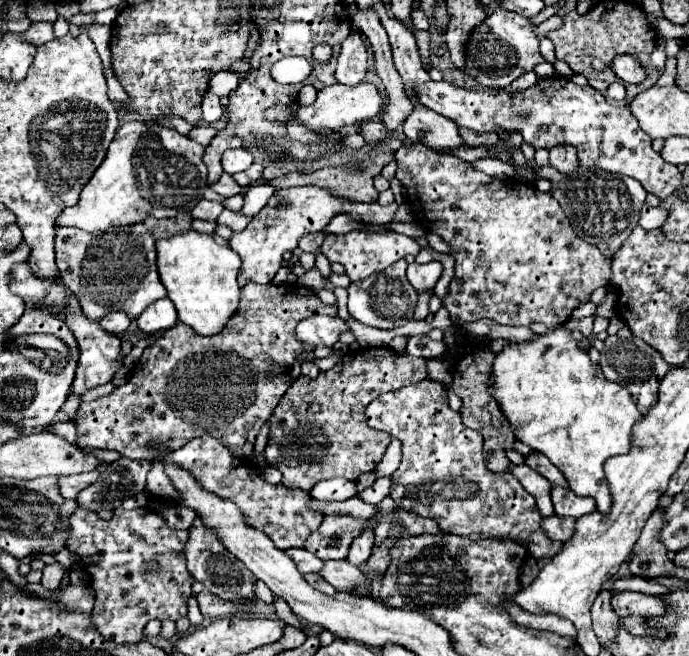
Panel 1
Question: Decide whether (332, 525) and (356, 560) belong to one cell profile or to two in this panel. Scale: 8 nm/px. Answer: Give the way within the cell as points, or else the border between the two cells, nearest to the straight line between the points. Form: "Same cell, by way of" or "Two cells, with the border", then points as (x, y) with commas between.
Two cells, with the border (347, 559), (353, 540), (356, 540), (357, 536), (363, 534), (364, 531), (373, 530)

